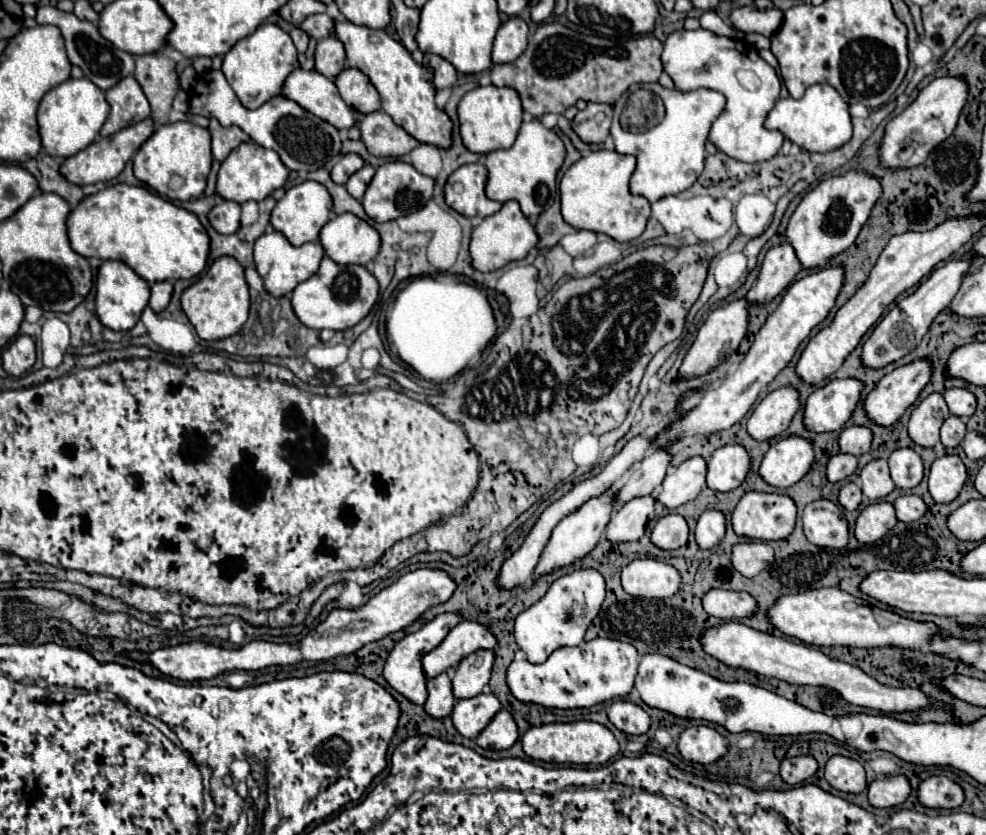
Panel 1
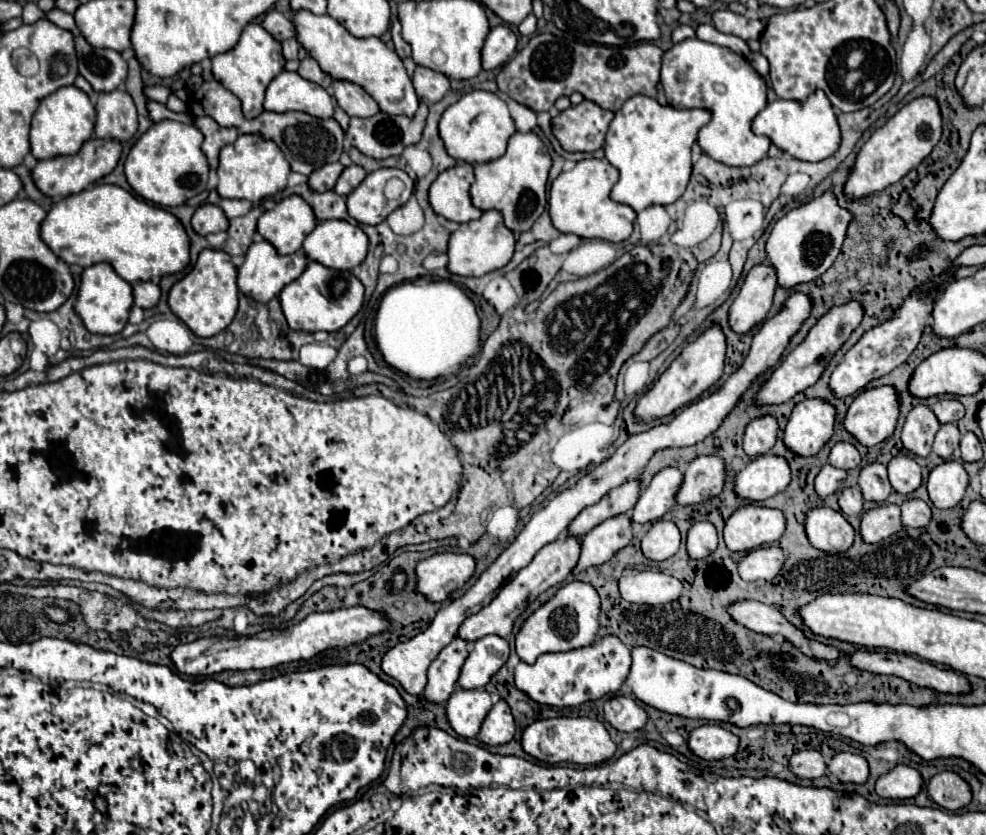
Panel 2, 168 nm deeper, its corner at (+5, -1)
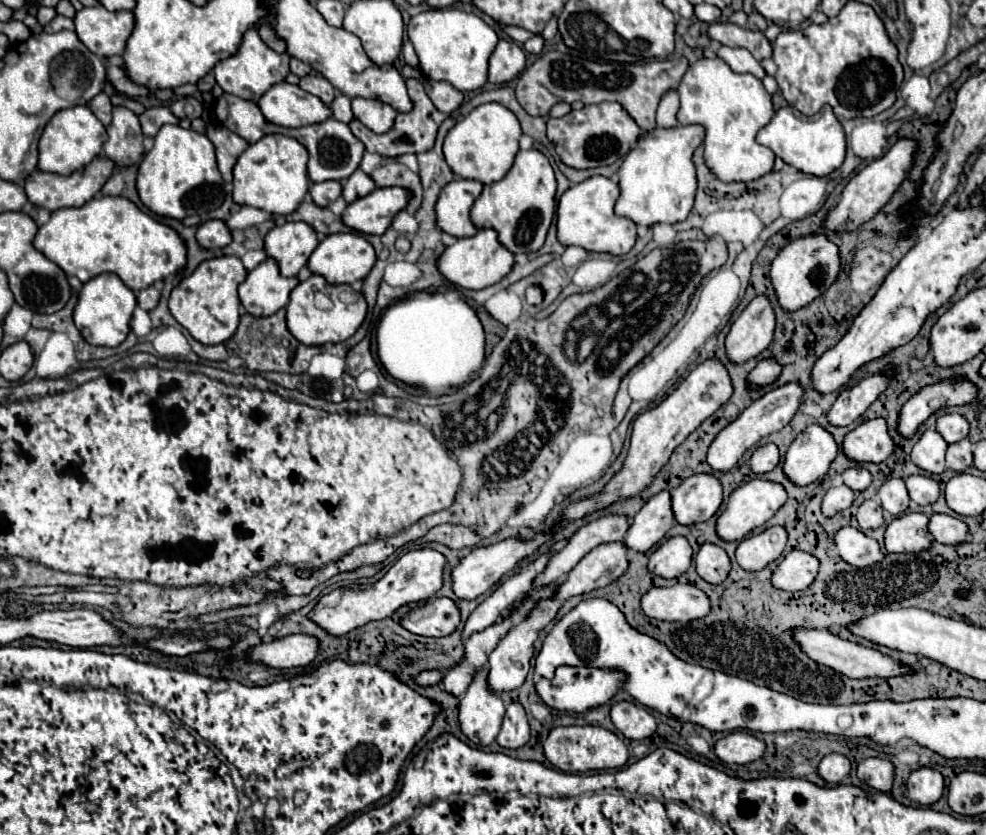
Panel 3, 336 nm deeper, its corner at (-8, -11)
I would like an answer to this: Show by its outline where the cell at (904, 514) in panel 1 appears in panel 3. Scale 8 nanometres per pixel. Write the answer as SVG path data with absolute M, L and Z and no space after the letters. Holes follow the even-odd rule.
M931 514L927 530L941 544L961 544L967 536L967 524L947 514Z

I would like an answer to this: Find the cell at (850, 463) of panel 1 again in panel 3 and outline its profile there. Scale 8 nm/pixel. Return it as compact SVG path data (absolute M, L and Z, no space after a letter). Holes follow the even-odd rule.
M845 484L831 486L823 498L823 514L835 516L839 510L849 508L853 498L855 498L855 492L849 486L845 486Z

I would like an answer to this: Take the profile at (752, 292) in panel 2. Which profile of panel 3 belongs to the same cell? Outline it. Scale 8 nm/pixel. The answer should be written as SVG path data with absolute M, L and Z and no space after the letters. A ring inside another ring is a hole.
M755 296L727 334L725 346L729 358L739 364L759 356L773 342L775 322L777 320L769 298Z

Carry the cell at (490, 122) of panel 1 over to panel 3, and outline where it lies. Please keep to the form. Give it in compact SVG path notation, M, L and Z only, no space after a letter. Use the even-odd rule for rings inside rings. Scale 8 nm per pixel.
M489 102L477 106L471 114L467 114L449 130L443 144L443 154L457 176L491 184L501 180L513 166L513 160L519 152L519 138L521 126L517 116L503 104Z

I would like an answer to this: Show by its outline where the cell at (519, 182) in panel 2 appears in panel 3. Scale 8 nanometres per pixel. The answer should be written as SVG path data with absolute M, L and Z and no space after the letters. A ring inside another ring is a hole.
M519 150L515 164L503 180L487 184L471 208L471 220L477 228L495 228L499 242L511 252L535 252L543 246L555 214L557 180L551 162L539 150Z

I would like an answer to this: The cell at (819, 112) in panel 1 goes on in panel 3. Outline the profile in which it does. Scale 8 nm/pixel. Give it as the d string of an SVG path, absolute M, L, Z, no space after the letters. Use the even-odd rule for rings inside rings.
M793 106L779 108L771 122L759 130L757 142L771 148L775 156L783 158L787 164L813 176L827 176L833 170L837 170L845 160L847 148L843 126L833 114L833 108L829 106L823 106L815 116L803 116Z

